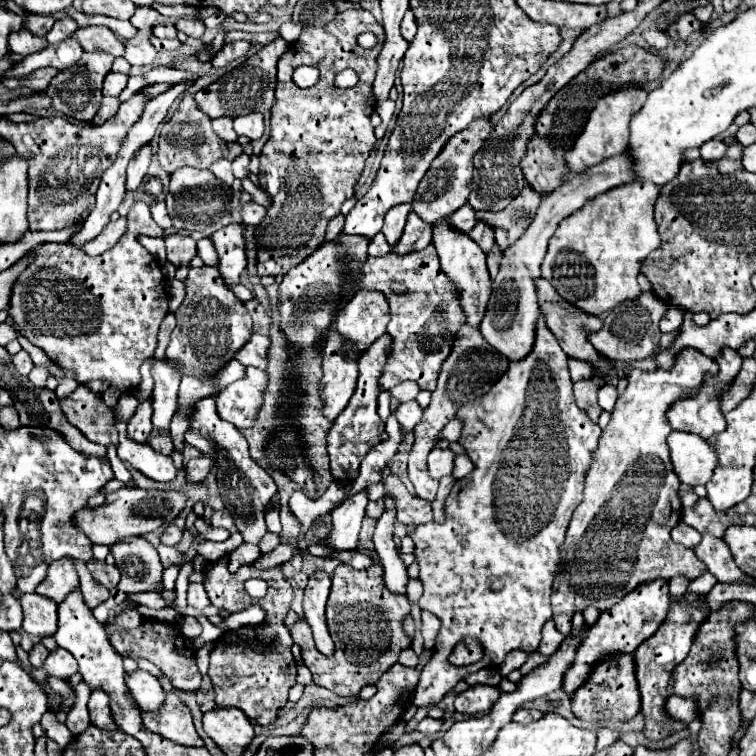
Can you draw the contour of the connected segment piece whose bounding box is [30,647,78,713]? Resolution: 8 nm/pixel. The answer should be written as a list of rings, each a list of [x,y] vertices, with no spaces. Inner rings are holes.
[[[56,647],[54,651],[50,651],[44,667],[40,667],[40,669],[30,667],[30,673],[32,673],[32,677],[34,677],[36,681],[40,681],[44,691],[52,697],[48,702],[48,709],[56,713],[56,707],[63,702],[63,699],[52,691],[47,684],[47,678],[52,676],[68,679],[70,675],[78,673],[78,667],[76,667],[76,659],[72,659],[72,653],[70,653],[70,651],[64,651],[62,647]]]

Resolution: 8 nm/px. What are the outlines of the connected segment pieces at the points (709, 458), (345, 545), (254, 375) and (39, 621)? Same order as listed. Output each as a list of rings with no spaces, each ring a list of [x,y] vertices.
[[[672,431],[666,439],[674,473],[680,483],[696,487],[706,485],[716,467],[716,455],[708,443],[692,433]]]
[[[362,489],[350,495],[336,511],[332,511],[332,539],[328,545],[332,549],[356,549],[360,523],[368,505],[368,491]]]
[[[246,367],[246,375],[216,395],[218,415],[238,429],[252,427],[266,389],[266,373]]]
[[[38,593],[20,595],[20,605],[24,611],[24,623],[22,629],[34,637],[48,637],[56,633],[56,621],[58,621],[58,605]]]

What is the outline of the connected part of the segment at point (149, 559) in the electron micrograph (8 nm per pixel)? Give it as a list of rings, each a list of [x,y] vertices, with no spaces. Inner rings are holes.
[[[124,537],[110,547],[116,565],[122,573],[118,589],[128,591],[158,591],[162,593],[162,561],[152,543],[144,537]]]

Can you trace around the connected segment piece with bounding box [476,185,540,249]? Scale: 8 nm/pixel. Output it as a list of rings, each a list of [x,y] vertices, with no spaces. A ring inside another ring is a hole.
[[[526,185],[520,191],[520,195],[510,201],[506,209],[498,213],[478,211],[476,217],[478,221],[488,219],[488,223],[492,223],[496,231],[496,243],[500,245],[500,249],[506,249],[520,237],[524,227],[530,225],[532,215],[536,215],[538,205],[540,205],[540,193],[536,193],[530,185]]]

